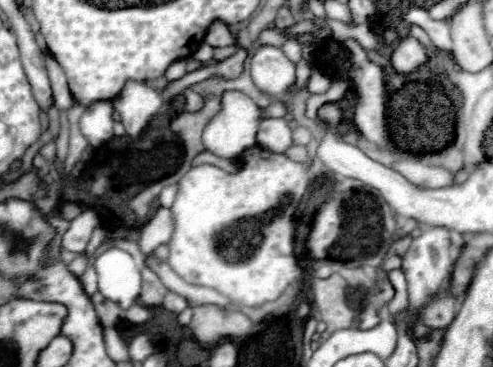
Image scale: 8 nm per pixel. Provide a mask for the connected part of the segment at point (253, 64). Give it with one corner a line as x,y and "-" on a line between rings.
264,45
250,57
250,71
256,87
276,97
276,103
266,109
266,115
284,117
288,113
286,103
290,101
296,83
296,65
282,53
280,47

